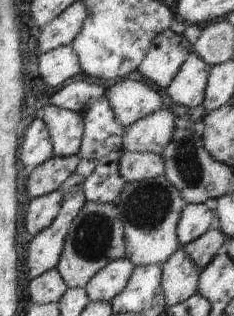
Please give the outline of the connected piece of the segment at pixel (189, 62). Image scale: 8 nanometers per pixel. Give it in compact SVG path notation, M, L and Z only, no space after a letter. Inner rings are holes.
M190 50L175 79L166 87L174 104L196 108L202 104L211 66Z

